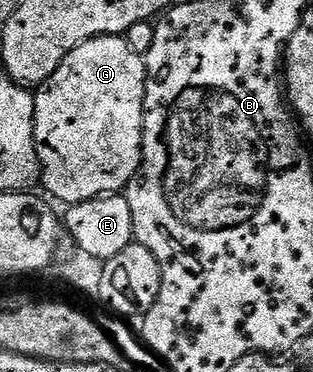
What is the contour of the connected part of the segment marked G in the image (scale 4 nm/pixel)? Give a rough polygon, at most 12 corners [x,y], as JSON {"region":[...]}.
{"region":[[74,47],[34,95],[41,186],[125,192],[142,163],[146,61]]}

